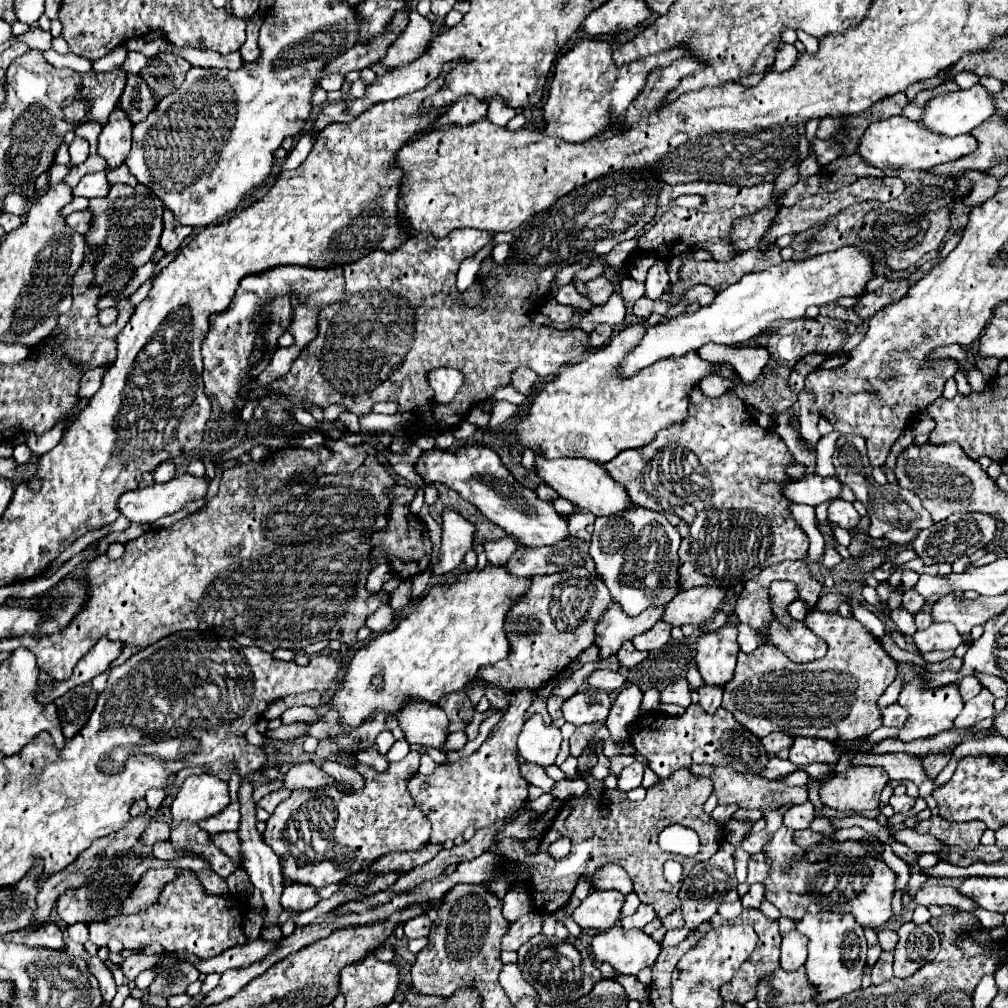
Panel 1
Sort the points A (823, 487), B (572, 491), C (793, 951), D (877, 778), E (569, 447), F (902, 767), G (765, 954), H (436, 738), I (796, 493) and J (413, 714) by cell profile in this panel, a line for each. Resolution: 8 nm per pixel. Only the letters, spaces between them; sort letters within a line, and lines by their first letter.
A I
B
C
D
E
F
G
H J

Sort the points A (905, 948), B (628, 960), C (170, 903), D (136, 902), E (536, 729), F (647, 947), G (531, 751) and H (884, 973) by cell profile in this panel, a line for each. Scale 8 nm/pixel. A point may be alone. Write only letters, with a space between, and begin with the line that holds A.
A
B F
C
D
E G
H

